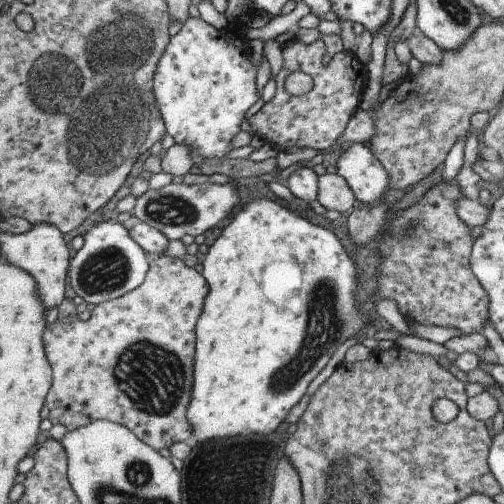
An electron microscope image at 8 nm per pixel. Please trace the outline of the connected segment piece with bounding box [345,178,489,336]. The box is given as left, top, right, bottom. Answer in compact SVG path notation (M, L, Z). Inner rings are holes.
M455 179L439 181L419 200L406 209L397 210L397 201L376 202L376 205L356 205L346 214L346 231L353 244L361 250L377 254L377 290L381 299L389 298L405 320L414 320L420 326L451 326L467 336L481 332L488 320L488 296L473 276L469 266L470 248L474 239L470 228L456 215L455 205L464 198Z

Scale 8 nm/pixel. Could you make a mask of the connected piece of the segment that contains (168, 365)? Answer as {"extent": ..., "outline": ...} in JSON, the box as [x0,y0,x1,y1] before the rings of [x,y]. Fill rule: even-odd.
{"extent":[41,257,207,451],"outline":[[[157,257],[149,259],[143,282],[137,288],[111,301],[96,304],[87,320],[69,324],[55,321],[45,325],[41,340],[52,372],[51,386],[44,398],[49,422],[72,431],[88,422],[107,419],[122,424],[156,451],[177,441],[190,442],[185,409],[192,383],[194,328],[207,291],[201,273],[185,266],[182,259]]]}

